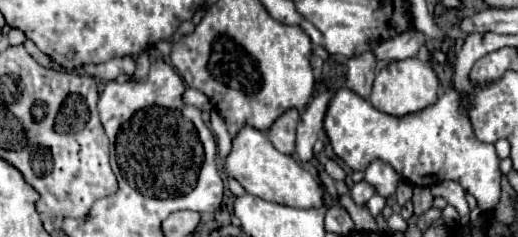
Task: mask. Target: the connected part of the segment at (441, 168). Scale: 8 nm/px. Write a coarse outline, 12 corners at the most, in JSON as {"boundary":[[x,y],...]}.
{"boundary":[[341,87],[325,133],[365,171],[383,159],[411,185],[445,179],[495,209],[495,145],[475,137],[471,101],[447,87],[403,117]]}

